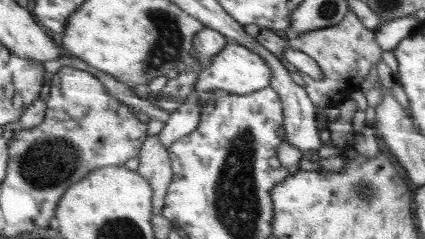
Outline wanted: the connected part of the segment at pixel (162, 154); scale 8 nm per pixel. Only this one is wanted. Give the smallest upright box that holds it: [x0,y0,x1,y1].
[137,134,172,215]

